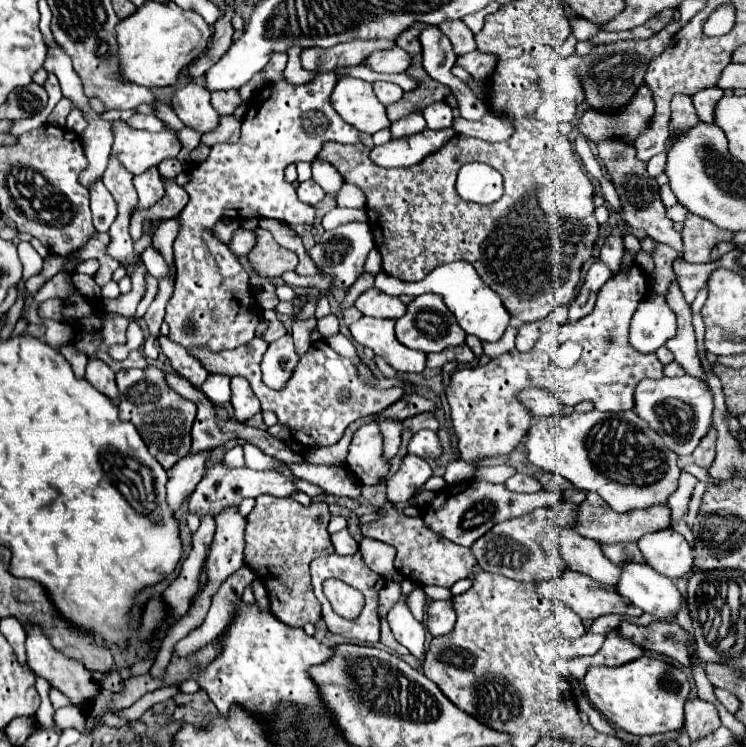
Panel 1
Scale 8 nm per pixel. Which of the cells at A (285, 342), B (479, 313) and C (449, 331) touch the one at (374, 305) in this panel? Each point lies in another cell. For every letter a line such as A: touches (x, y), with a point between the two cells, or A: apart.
A: apart
B: touches (385, 292)
C: touches (402, 315)

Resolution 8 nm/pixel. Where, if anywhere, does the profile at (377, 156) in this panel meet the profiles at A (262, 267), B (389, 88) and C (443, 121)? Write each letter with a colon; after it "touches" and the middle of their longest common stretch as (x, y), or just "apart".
A: apart
B: apart
C: touches (438, 128)

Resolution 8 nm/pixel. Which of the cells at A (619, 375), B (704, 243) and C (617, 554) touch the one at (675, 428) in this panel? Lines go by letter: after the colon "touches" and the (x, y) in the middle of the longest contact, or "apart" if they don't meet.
A: touches (637, 384)
B: apart
C: apart

